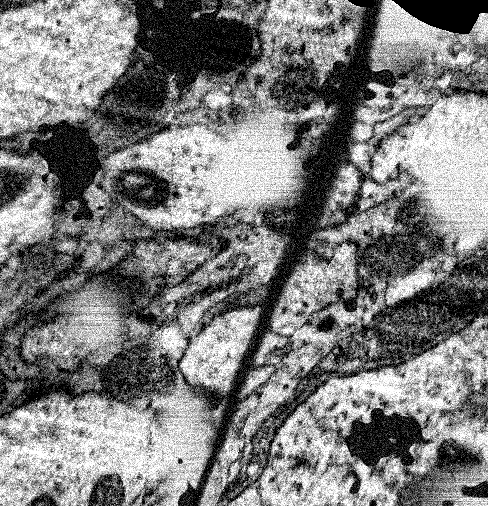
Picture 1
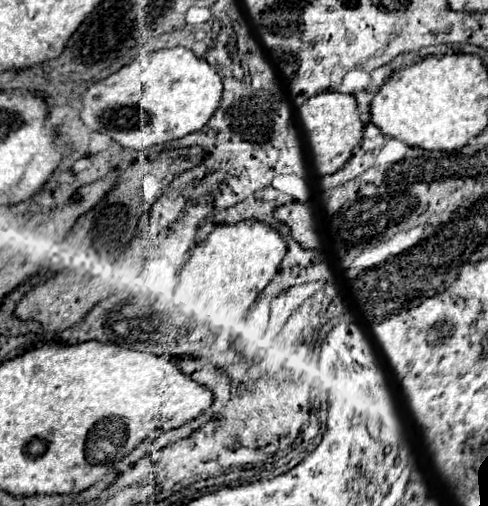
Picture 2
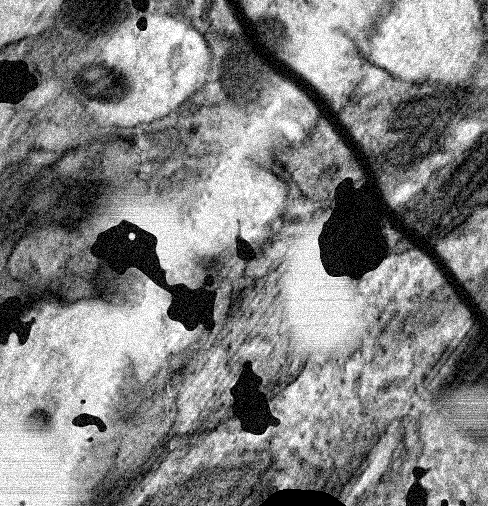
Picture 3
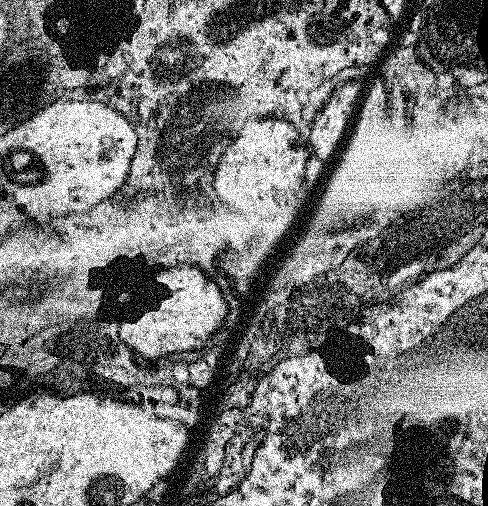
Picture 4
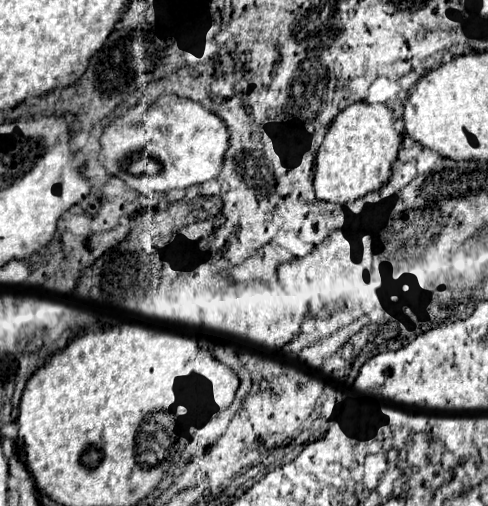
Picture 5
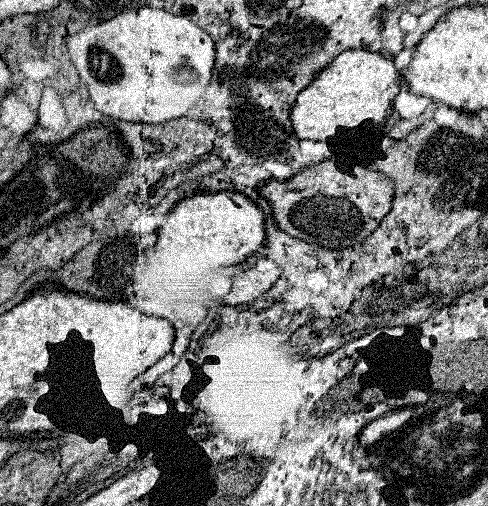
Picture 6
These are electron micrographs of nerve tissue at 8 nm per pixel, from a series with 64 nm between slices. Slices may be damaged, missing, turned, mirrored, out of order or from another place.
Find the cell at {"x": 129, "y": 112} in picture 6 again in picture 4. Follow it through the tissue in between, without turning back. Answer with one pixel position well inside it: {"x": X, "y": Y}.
{"x": 81, "y": 150}

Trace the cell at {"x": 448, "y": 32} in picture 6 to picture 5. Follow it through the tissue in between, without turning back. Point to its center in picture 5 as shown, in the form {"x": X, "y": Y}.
{"x": 466, "y": 108}

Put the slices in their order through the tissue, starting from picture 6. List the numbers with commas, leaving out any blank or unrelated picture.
6, 4, 3, 1, 2, 5

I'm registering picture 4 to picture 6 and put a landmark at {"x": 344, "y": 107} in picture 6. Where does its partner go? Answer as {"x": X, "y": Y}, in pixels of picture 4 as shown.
{"x": 257, "y": 168}

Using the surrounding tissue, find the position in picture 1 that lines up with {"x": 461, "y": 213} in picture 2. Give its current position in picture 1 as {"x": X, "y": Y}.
{"x": 479, "y": 261}

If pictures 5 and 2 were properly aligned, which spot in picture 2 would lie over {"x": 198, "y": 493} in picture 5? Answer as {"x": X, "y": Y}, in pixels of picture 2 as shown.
{"x": 148, "y": 495}

